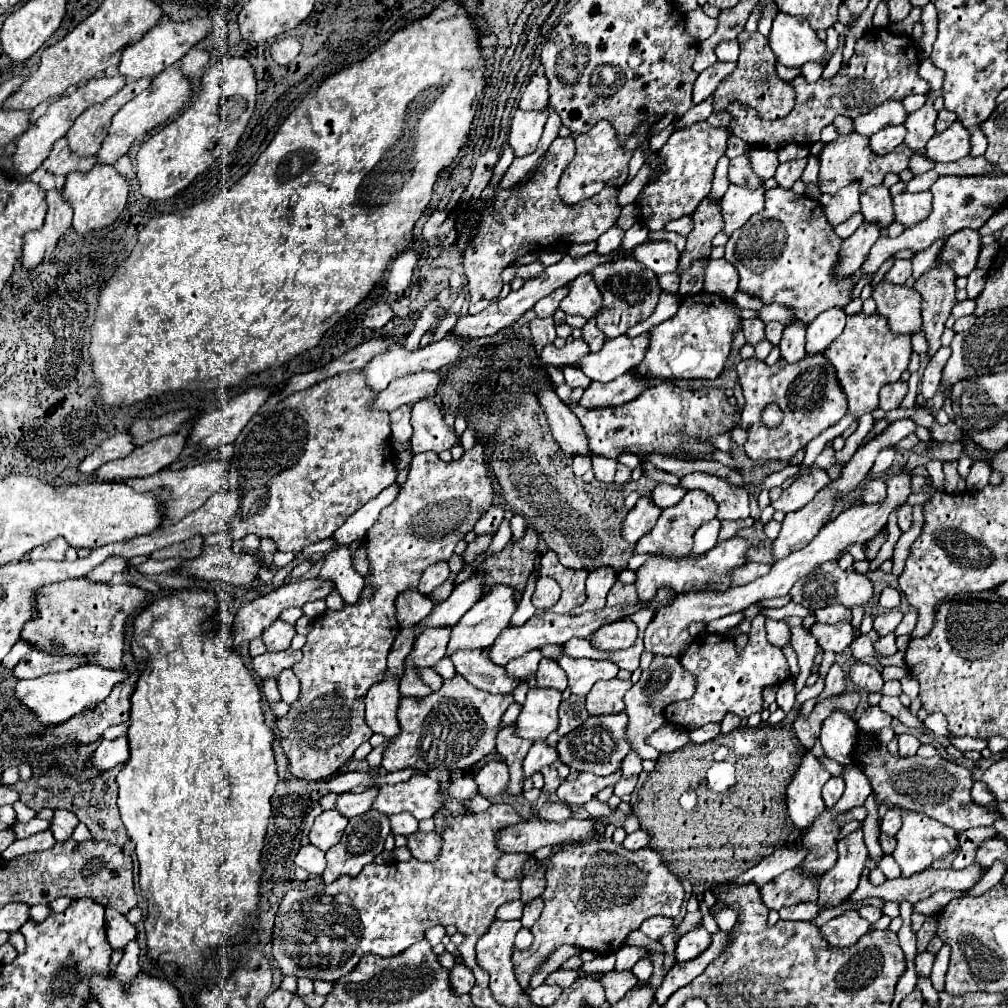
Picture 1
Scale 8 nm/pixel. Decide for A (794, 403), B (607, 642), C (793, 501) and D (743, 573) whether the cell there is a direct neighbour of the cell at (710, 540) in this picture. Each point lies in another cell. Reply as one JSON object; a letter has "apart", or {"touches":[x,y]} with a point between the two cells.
{"A":"apart","B":"apart","C":"apart","D":"apart"}

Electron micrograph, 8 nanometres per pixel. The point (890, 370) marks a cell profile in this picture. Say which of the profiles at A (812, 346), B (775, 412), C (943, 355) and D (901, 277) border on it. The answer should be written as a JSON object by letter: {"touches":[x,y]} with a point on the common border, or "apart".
{"A":{"touches":[837,335]},"B":"apart","C":"apart","D":"apart"}

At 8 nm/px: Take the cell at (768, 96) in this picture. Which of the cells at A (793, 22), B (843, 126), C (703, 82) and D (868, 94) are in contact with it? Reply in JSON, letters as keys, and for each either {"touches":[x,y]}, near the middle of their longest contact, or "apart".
{"A":{"touches":[771,49]},"B":"apart","C":{"touches":[724,78]},"D":{"touches":[757,111]}}

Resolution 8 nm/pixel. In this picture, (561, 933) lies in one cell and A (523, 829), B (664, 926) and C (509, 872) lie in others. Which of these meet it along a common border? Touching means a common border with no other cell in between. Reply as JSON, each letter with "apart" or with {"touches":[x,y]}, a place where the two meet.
{"A":{"touches":[574,842]},"B":{"touches":[655,915]},"C":"apart"}

